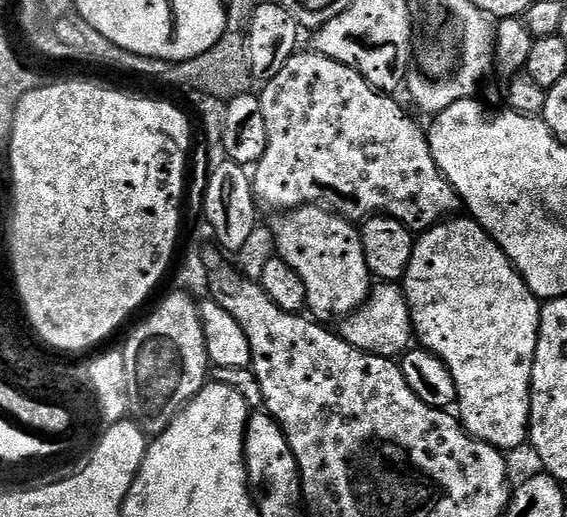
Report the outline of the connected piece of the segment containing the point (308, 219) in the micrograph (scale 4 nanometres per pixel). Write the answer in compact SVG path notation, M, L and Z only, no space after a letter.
M318 205L293 207L280 215L283 216L275 223L275 247L279 250L276 252L305 281L306 310L316 320L328 321L346 317L358 309L373 286L360 228L352 220Z

